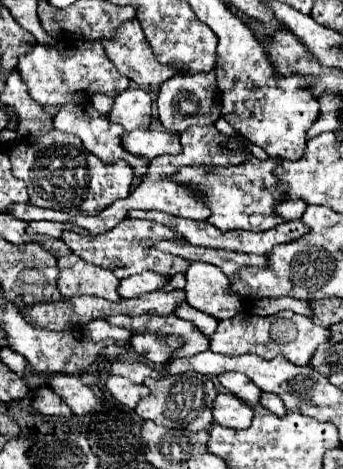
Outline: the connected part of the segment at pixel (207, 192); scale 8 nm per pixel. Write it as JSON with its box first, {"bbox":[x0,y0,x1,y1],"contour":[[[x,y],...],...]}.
{"bbox":[174,157,286,231],"contour":[[[252,157],[244,165],[216,167],[210,175],[204,171],[204,167],[182,167],[182,171],[174,175],[174,179],[196,189],[198,197],[202,197],[212,209],[212,217],[208,219],[208,223],[212,223],[220,231],[268,231],[278,223],[284,223],[284,219],[274,213],[274,207],[286,201],[286,195],[276,189],[278,179],[274,179],[274,167],[278,167],[278,163],[280,159],[274,157],[268,157],[266,161]]]}

